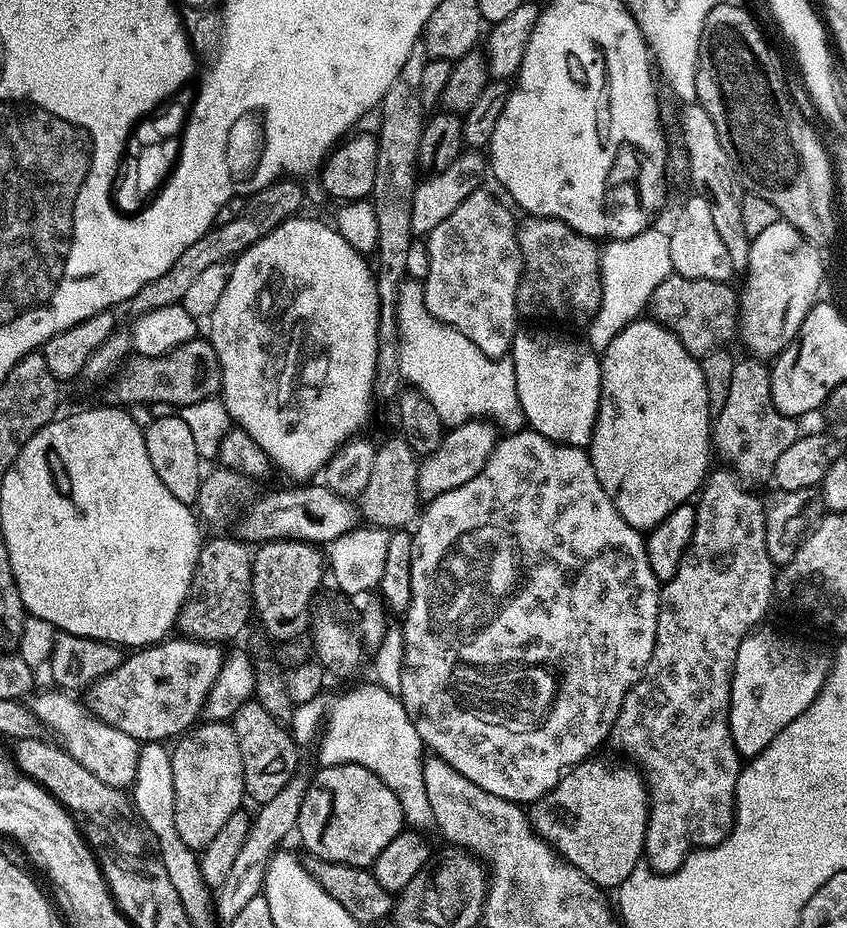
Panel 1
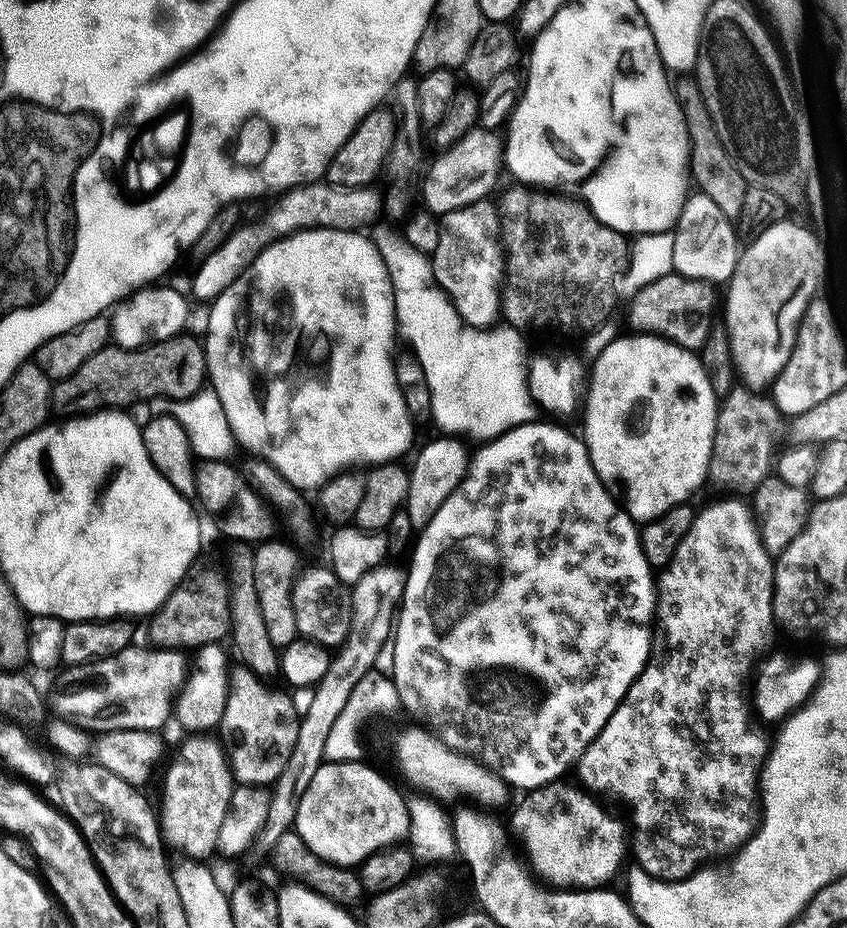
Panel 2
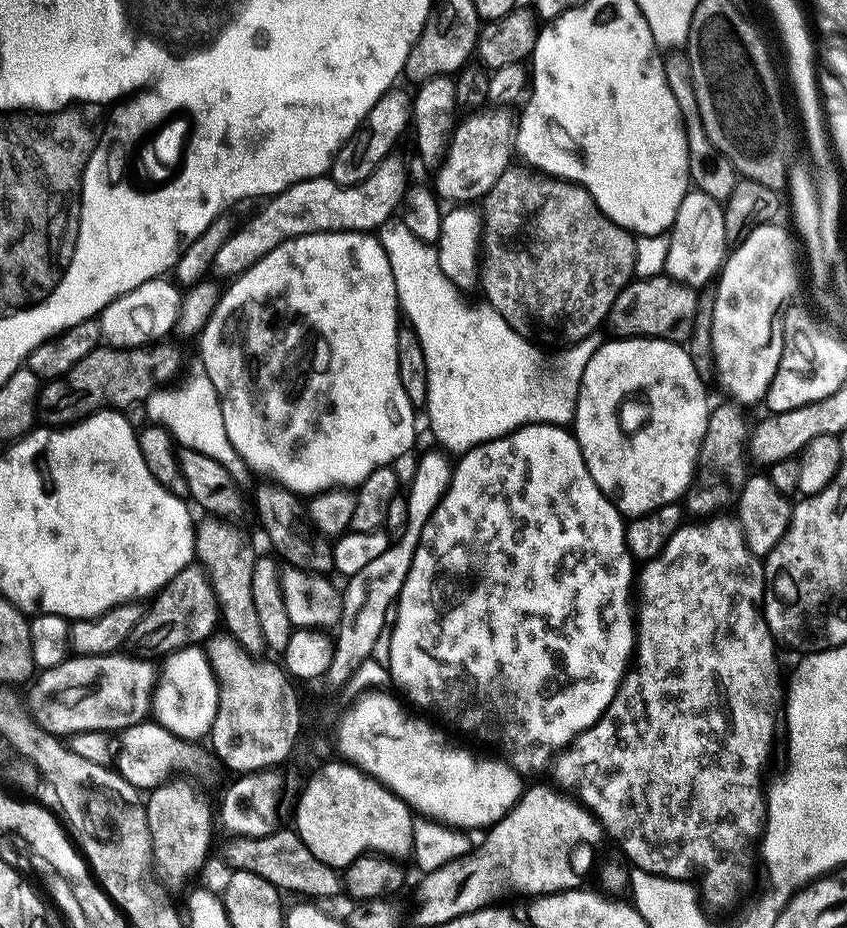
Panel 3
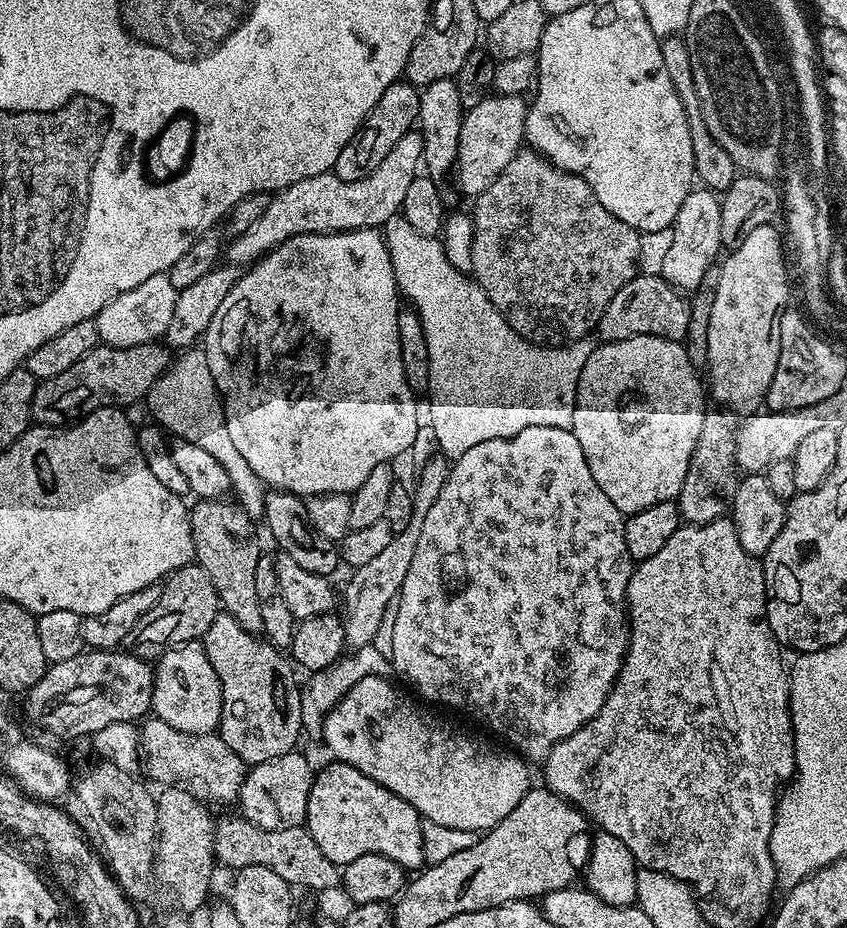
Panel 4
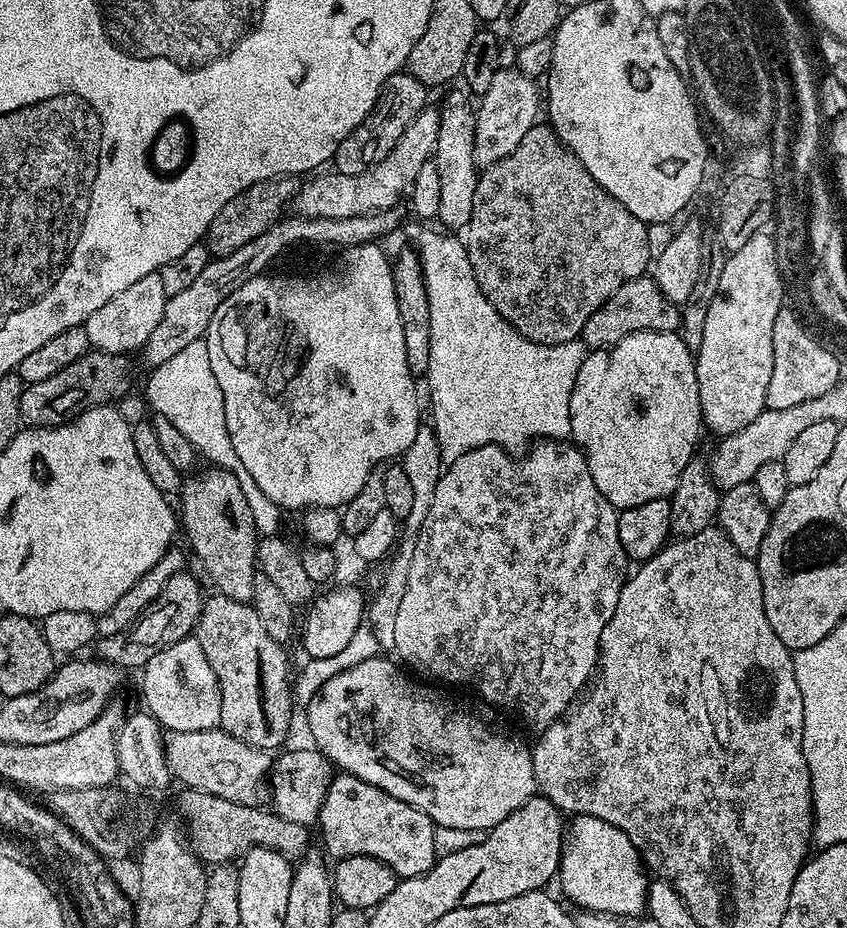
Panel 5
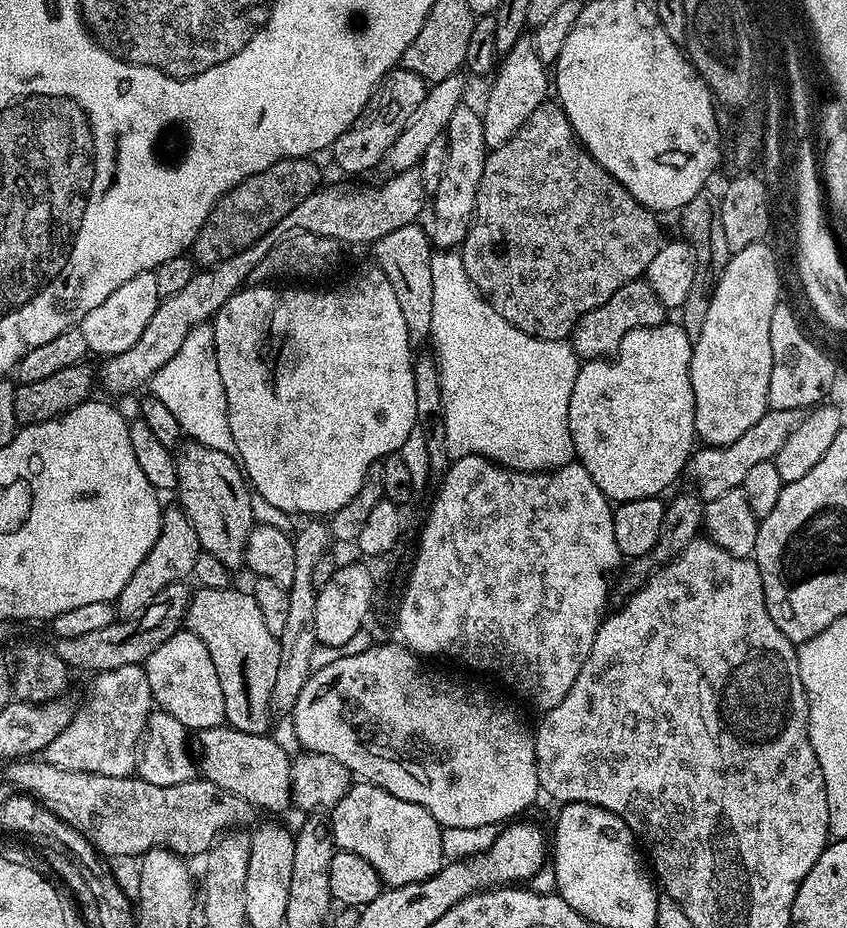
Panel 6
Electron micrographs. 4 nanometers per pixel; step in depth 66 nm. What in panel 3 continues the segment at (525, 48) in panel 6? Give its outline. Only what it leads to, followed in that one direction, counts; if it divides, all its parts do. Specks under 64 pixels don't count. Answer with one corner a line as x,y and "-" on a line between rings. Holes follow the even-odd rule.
494,110
492,114
480,112
477,116
468,116
459,121
452,130
448,142
448,150
439,161
436,172
434,192
441,201
448,202
476,202
487,196
488,191
498,182
498,178
513,163
514,160
514,120
507,116
507,111

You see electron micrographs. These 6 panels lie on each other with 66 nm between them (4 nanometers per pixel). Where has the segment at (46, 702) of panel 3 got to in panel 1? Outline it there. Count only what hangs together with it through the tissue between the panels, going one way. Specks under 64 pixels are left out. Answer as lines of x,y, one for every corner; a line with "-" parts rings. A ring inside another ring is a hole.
173,638
165,639
159,644
153,644
149,647
142,648
136,651
133,651
131,654
125,655
121,659
120,664
113,672
106,674
100,680
95,680
95,682
89,686
86,690
86,703
88,709
92,711
95,716
100,719
102,722
106,722
110,726
114,726
118,730
122,730
126,734
130,734
134,739
141,742
168,742
173,738
179,737
181,734
188,731
189,728
193,727
201,719
204,703
208,700
208,695
210,690
214,686
214,682
218,678
220,673
220,667
224,665
226,656
225,653
220,653
215,643
205,642
202,640
190,640
187,638
179,638
180,640
172,640

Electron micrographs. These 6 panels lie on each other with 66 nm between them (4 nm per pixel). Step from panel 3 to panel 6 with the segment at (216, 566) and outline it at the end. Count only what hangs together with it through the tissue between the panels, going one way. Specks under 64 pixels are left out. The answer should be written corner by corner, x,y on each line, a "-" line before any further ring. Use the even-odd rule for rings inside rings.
188,442
175,453
174,459
175,491
180,492
178,504
188,515
190,527
198,534
201,549
213,555
229,570
235,570
236,567
239,569
244,562
244,543
254,527
252,519
254,496
237,457
195,442

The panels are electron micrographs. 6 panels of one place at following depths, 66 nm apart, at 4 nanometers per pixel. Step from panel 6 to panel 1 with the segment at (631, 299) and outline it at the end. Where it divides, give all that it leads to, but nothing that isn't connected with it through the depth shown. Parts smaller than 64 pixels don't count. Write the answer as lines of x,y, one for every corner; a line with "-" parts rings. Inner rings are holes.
670,275
662,282
658,282
658,290
654,290
650,305
651,319
673,332
691,356
697,358
705,356
707,352
713,352
716,348
727,345
729,343
727,340
737,335
740,302
737,289
735,287
732,289
732,286
723,280
691,280
685,276

